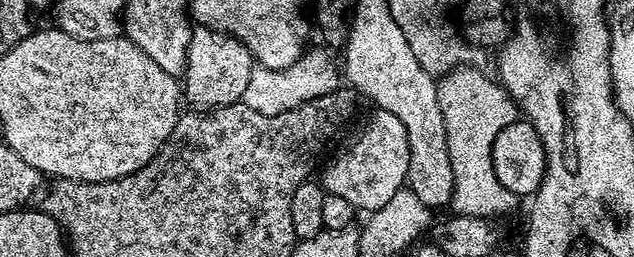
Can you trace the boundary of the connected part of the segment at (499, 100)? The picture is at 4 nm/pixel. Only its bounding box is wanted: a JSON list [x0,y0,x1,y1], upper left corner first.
[437,66,519,218]

